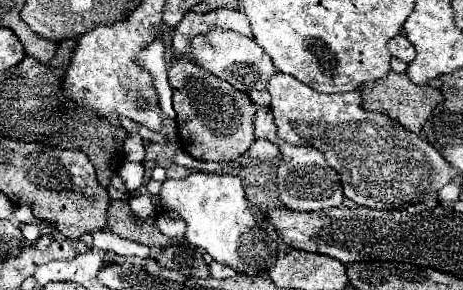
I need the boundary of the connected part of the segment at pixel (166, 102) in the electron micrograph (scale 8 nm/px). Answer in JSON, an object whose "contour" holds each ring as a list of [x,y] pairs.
{"contour":[[[154,40],[148,44],[138,55],[137,64],[147,70],[154,78],[154,88],[159,92],[159,106],[169,120],[175,120],[175,110],[172,103],[172,89],[168,82],[167,64],[165,62],[164,44]]]}

